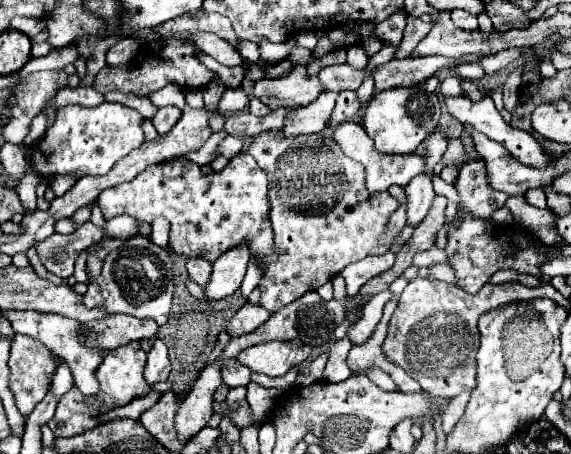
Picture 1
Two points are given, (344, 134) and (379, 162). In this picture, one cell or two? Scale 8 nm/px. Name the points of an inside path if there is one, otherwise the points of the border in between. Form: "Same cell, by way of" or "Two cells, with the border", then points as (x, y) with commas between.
Same cell, by way of (363, 149)

